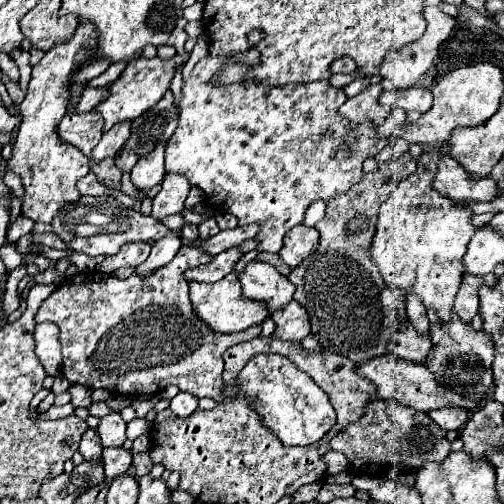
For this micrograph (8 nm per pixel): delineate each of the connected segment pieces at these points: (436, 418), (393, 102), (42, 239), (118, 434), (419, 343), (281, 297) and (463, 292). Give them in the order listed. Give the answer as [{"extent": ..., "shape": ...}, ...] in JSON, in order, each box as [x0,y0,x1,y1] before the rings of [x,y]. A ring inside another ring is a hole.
[{"extent":[429,408,469,432],"shape":[[[439,408],[439,410],[431,410],[429,416],[439,428],[449,432],[449,430],[461,430],[465,426],[465,422],[469,420],[469,410],[465,410],[465,408]]]},{"extent":[379,88,433,112],"shape":[[[405,88],[405,90],[395,90],[395,92],[381,92],[379,102],[387,108],[399,106],[403,110],[417,110],[417,112],[427,112],[433,104],[433,94],[423,88]]]},{"extent":[33,232,67,250],"shape":[[[45,232],[45,234],[33,234],[33,244],[41,244],[41,246],[47,246],[47,248],[57,248],[57,250],[67,250],[67,244],[53,232]]]},{"extent":[97,412,127,446],"shape":[[[111,412],[105,418],[101,418],[97,432],[101,436],[103,446],[123,446],[123,442],[127,440],[125,428],[127,428],[127,422],[119,416],[119,412]]]},{"extent":[387,320,433,364],"shape":[[[405,320],[401,324],[401,332],[397,328],[393,328],[391,340],[387,344],[387,354],[391,354],[393,358],[407,360],[407,362],[425,364],[431,348],[433,348],[431,336],[429,334],[419,334],[413,328],[413,324],[409,324]]]},{"extent":[239,260,293,312],"shape":[[[251,260],[243,272],[239,272],[239,282],[243,296],[249,300],[267,302],[269,312],[275,312],[293,300],[293,284],[289,284],[289,280],[267,262]]]},{"extent":[453,274,483,322],"shape":[[[463,274],[463,282],[459,288],[459,294],[455,298],[455,306],[453,312],[465,320],[471,322],[471,318],[479,312],[479,296],[477,290],[483,284],[483,276],[473,276],[473,274]]]}]

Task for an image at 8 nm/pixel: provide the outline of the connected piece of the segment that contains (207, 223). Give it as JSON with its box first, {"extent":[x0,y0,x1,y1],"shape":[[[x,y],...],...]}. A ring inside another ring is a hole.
{"extent":[199,218,219,240],"shape":[[[213,218],[203,220],[203,222],[199,224],[199,238],[201,238],[201,240],[207,240],[207,238],[215,236],[217,232],[219,232],[219,226],[217,226],[217,222],[215,222]]]}

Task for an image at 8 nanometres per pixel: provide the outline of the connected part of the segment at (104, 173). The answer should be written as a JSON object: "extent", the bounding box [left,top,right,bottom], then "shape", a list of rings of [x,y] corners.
{"extent":[91,158,121,188],"shape":[[[105,158],[101,162],[93,162],[91,160],[91,172],[97,176],[99,182],[107,182],[115,188],[121,186],[121,170],[115,166],[115,160],[113,158]]]}

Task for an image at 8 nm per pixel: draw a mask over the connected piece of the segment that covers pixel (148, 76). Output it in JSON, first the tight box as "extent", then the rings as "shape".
{"extent":[95,54,187,130],"shape":[[[175,54],[169,60],[161,60],[161,58],[137,58],[133,62],[129,62],[129,66],[125,68],[125,72],[111,84],[111,94],[105,102],[101,102],[95,110],[103,114],[105,118],[105,126],[103,130],[109,130],[113,124],[119,124],[123,120],[135,120],[137,116],[141,116],[143,112],[147,112],[151,106],[155,106],[163,94],[169,90],[173,74],[177,68],[181,68],[187,60],[179,54]]]}

